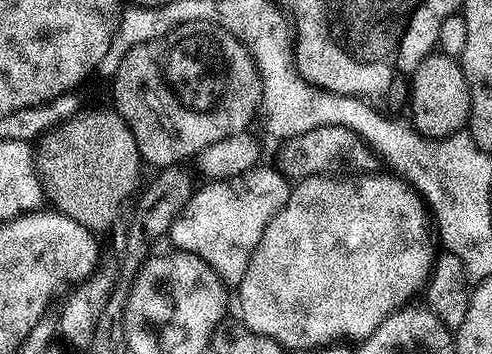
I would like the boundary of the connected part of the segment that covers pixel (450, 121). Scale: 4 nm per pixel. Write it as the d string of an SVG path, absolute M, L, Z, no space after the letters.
M432 54L421 62L421 66L417 66L409 85L410 108L410 123L427 140L443 140L454 132L466 129L471 113L471 99L463 67L456 57Z

